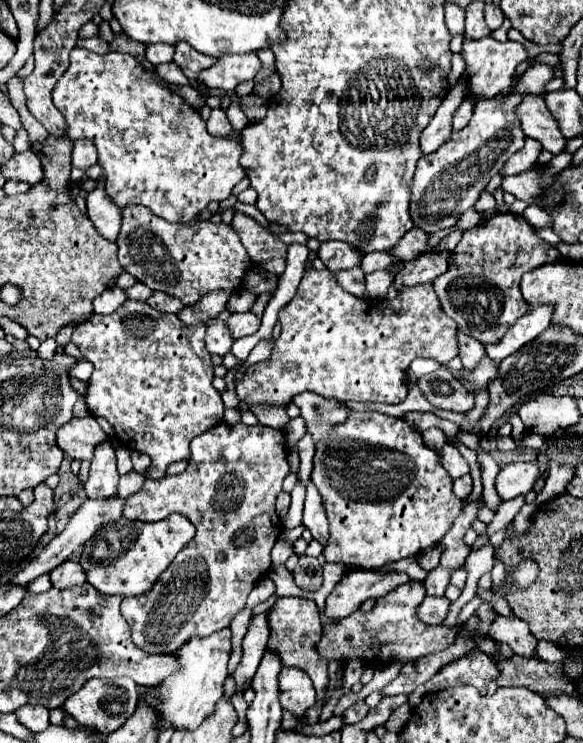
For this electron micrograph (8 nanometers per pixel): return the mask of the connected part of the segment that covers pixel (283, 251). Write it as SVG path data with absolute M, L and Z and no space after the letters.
M235 213L233 217L233 229L239 235L243 247L247 249L251 261L275 275L281 275L285 269L285 257L287 257L287 245L275 239L271 233L267 233L257 221L243 213Z

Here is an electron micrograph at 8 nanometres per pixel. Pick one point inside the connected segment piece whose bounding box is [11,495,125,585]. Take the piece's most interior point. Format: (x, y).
(94, 513)

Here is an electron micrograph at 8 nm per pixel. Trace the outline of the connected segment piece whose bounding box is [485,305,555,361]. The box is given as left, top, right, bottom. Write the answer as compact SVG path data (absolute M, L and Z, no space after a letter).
M541 305L541 307L529 309L523 317L517 319L517 323L507 331L507 335L503 335L503 339L497 345L485 347L487 355L491 355L491 359L495 361L503 361L519 347L527 345L531 339L543 333L551 325L553 313L555 313L555 305Z

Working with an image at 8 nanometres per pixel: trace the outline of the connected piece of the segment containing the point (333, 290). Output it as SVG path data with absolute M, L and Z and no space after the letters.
M309 269L297 289L297 295L279 311L283 331L275 341L273 353L267 361L245 369L243 379L235 381L235 391L241 403L287 407L295 395L313 391L323 397L337 397L343 401L373 401L373 403L403 403L407 389L403 383L409 363L417 357L429 357L445 363L457 357L457 323L447 319L439 297L431 283L403 287L395 299L361 299L343 291L329 269Z

